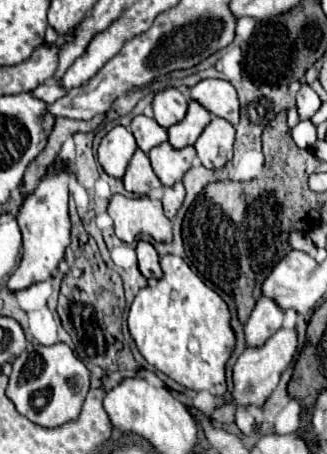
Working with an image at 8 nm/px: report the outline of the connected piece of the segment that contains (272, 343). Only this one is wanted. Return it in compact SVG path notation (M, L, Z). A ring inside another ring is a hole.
M281 328L277 330L263 346L259 348L247 348L235 362L233 366L233 388L231 393L237 393L233 398L237 398L237 404L225 404L221 408L217 408L213 412L213 420L221 422L221 424L231 424L235 420L233 412L240 406L246 407L254 405L257 407L263 406L271 396L271 392L277 388L281 372L289 366L289 362L295 358L297 354L297 330L295 328Z

